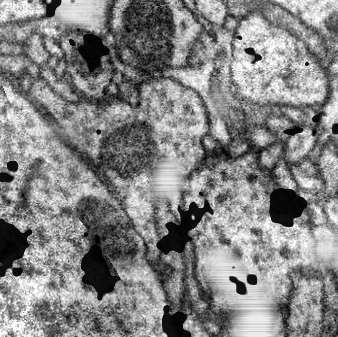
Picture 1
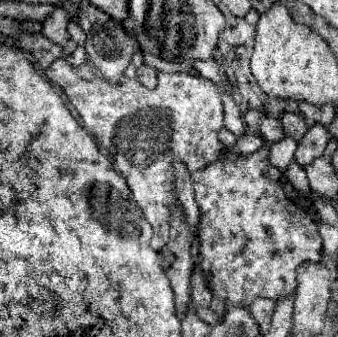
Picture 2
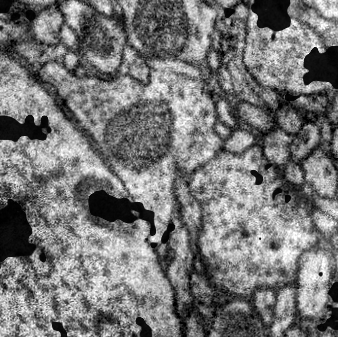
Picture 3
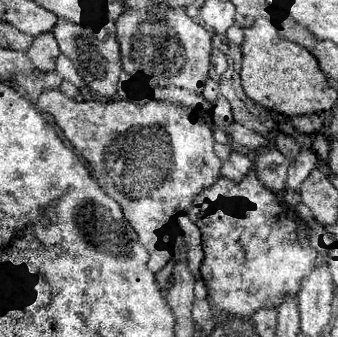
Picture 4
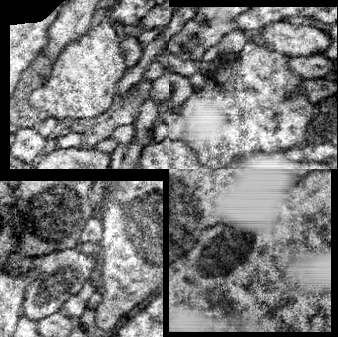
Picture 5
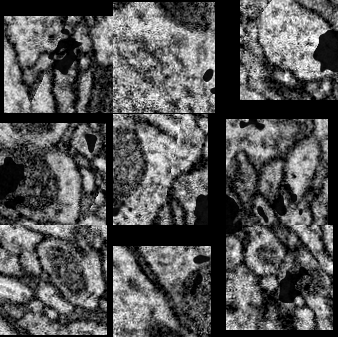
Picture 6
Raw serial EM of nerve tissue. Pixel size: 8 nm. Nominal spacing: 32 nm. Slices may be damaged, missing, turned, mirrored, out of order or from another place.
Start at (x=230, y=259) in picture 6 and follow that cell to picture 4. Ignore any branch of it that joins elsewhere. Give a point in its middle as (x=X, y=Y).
(x=237, y=168)

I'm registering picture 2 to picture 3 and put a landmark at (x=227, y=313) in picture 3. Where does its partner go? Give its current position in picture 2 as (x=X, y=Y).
(x=225, y=318)

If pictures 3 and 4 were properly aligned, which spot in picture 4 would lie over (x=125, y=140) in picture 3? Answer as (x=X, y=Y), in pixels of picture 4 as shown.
(x=123, y=166)

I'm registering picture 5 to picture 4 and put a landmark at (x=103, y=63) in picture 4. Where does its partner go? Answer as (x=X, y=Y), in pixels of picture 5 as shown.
(x=66, y=268)

